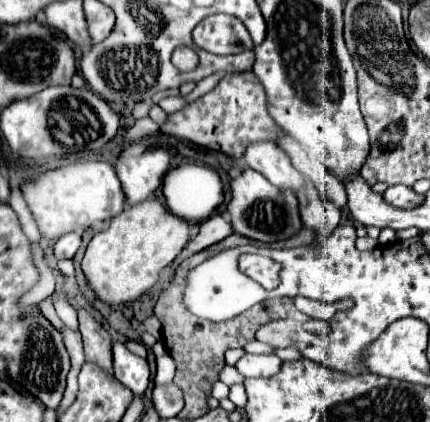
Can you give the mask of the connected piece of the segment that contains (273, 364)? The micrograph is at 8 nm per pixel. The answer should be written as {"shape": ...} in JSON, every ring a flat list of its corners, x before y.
{"shape":[[246,353,238,363,236,369,244,377,272,377,280,371,282,361,276,355,250,355]]}

